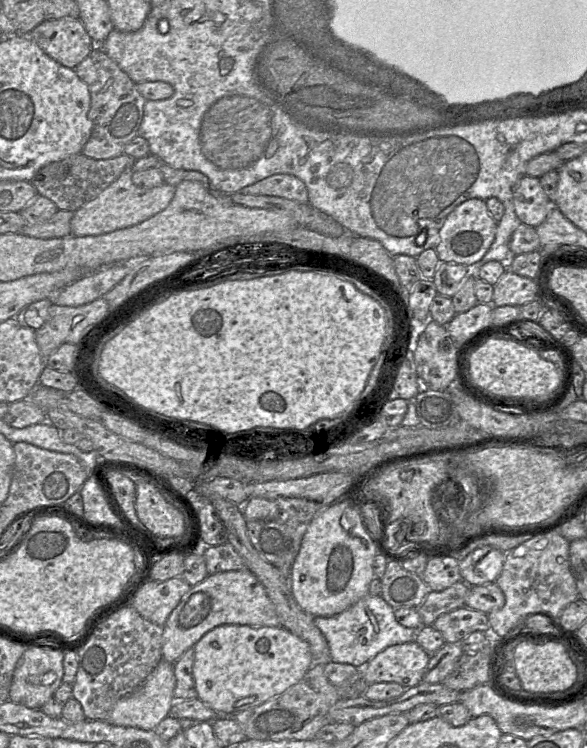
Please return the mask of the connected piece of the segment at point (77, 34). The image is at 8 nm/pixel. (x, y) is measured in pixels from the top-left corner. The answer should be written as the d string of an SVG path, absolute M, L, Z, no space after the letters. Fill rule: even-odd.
M79 18L44 20L29 36L49 57L72 69L97 47Z

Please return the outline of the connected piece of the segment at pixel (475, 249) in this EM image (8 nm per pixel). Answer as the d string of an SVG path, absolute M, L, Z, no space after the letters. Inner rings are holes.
M472 198L464 201L449 213L439 231L440 241L435 250L440 261L462 264L471 269L476 269L477 263L484 257L495 240L497 226L498 222L487 209L486 200Z

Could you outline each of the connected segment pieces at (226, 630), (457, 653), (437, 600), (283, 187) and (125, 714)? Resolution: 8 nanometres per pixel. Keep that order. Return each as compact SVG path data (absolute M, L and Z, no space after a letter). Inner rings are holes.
M221 625L207 632L193 648L197 698L220 715L233 715L279 696L314 664L308 643L281 626Z
M445 643L436 653L430 654L422 682L442 684L442 681L454 670L463 654L460 643Z
M462 580L442 591L429 591L417 608L421 626L432 625L442 614L465 607L470 586Z
M275 174L242 188L242 194L277 196L300 203L309 202L305 183L290 174Z
M162 659L140 687L114 704L106 721L115 726L154 730L163 719L169 716L174 703L176 678L173 664Z

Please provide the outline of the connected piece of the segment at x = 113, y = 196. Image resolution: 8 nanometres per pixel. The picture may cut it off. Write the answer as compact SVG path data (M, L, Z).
M131 168L126 169L98 196L75 211L71 220L71 235L96 236L128 228L167 208L175 195L174 186L164 182L161 186L154 188L138 187L132 182L132 174Z

